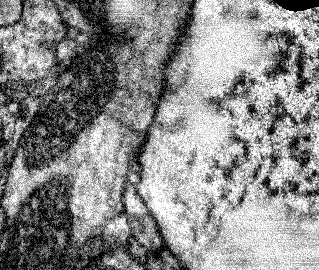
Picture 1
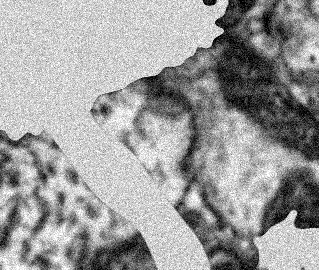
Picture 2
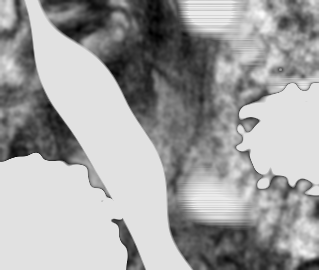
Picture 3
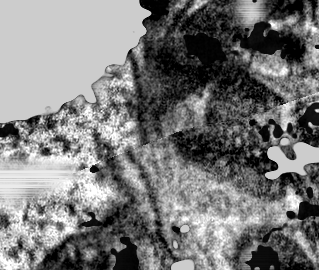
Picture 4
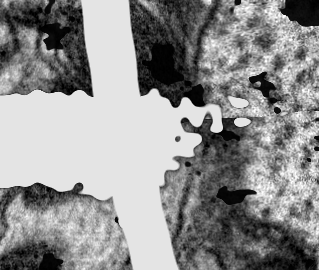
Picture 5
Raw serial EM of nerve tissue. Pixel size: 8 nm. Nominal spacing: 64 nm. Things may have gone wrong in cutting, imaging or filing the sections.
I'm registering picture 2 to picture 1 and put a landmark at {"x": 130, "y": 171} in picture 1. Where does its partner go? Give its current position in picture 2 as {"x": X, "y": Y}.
{"x": 201, "y": 162}

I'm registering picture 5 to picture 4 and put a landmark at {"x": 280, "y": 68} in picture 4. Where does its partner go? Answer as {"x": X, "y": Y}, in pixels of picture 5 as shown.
{"x": 21, "y": 74}

